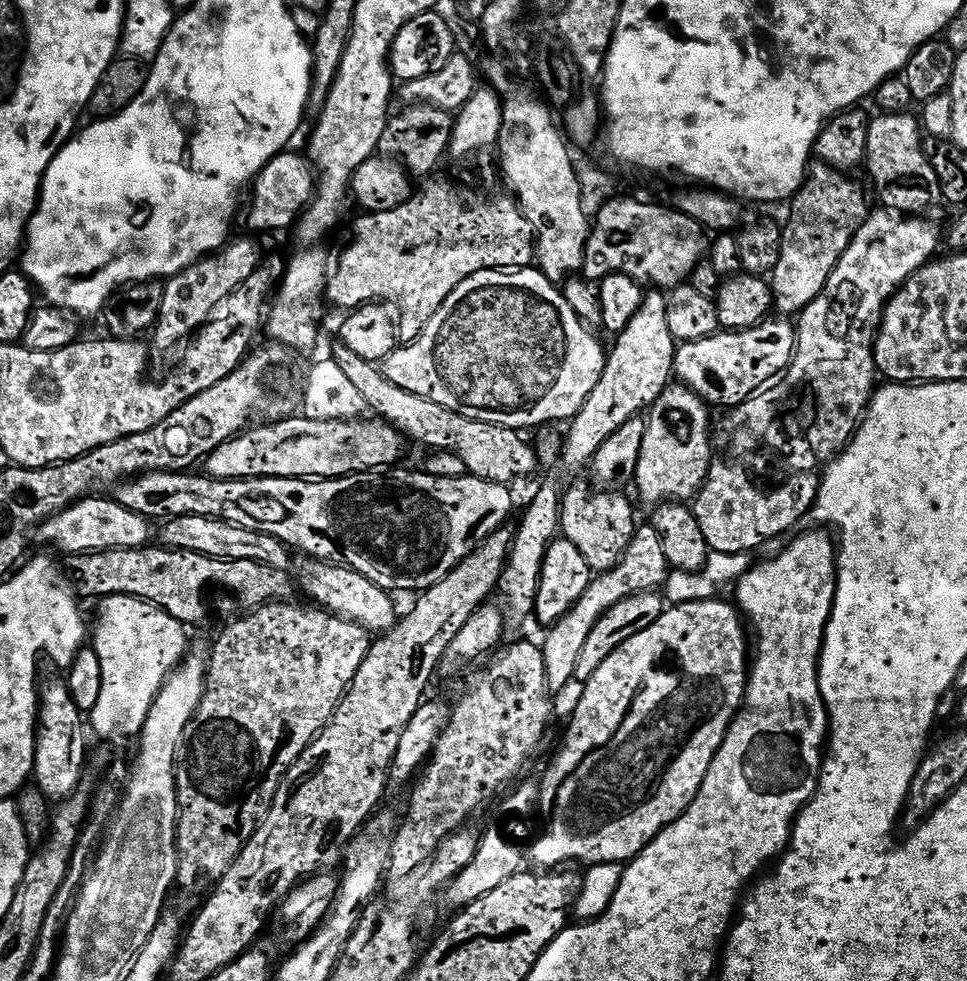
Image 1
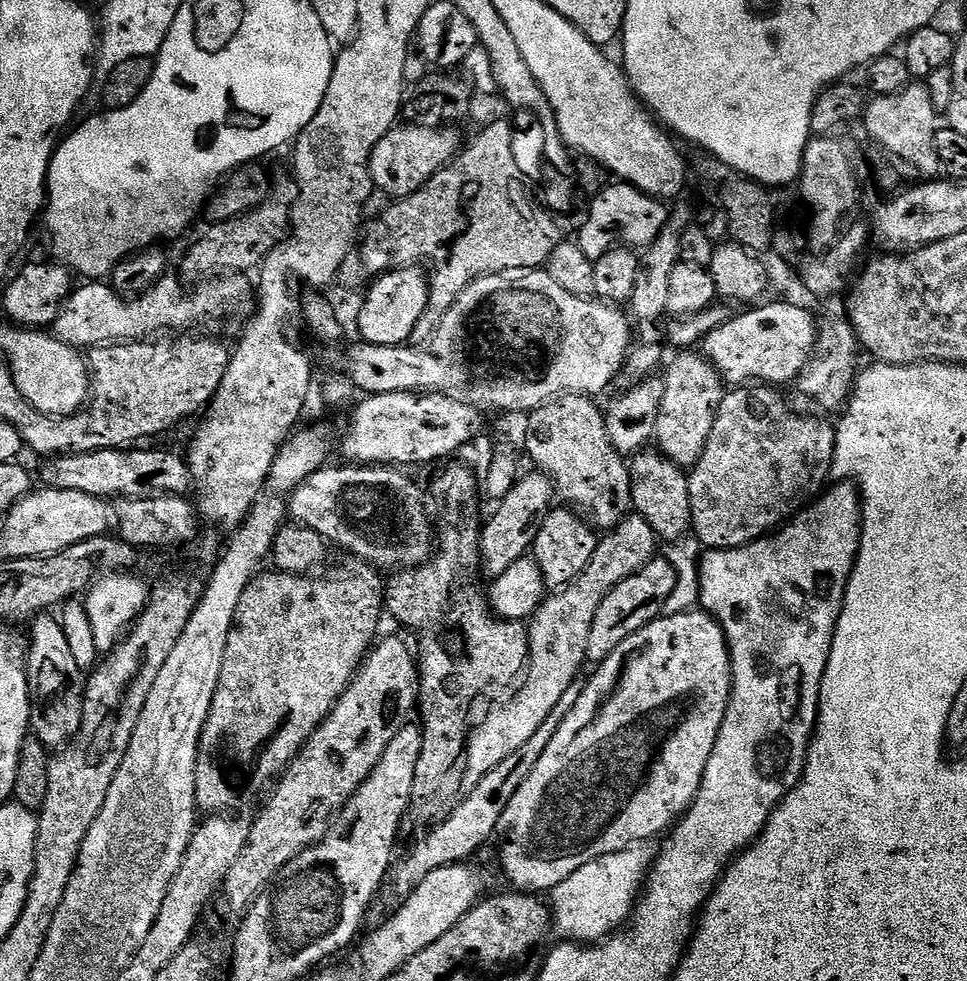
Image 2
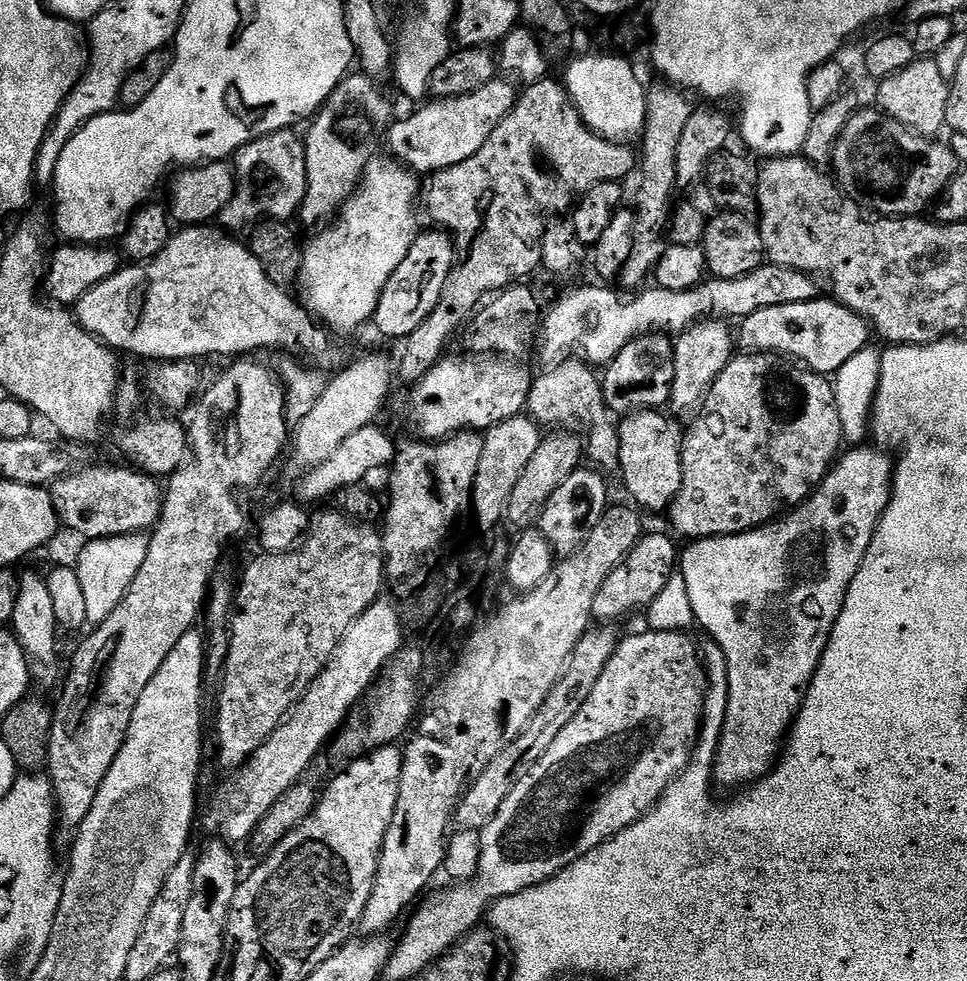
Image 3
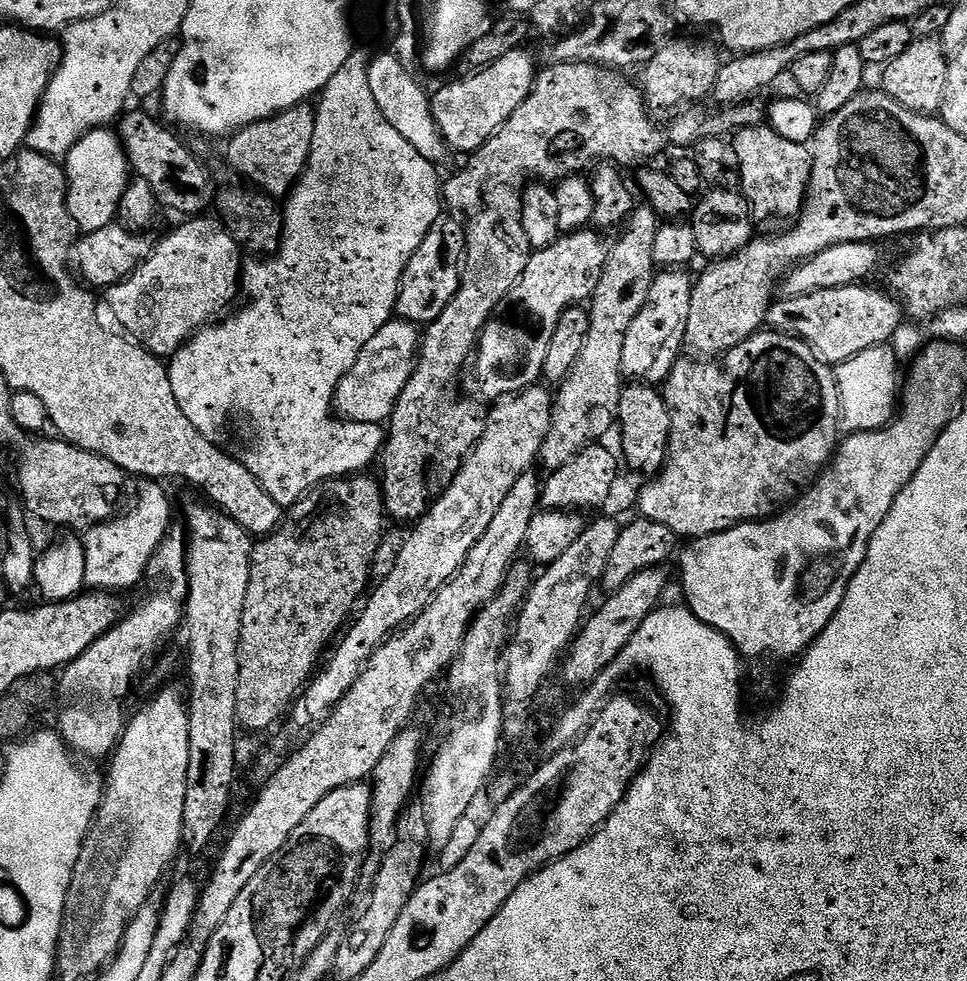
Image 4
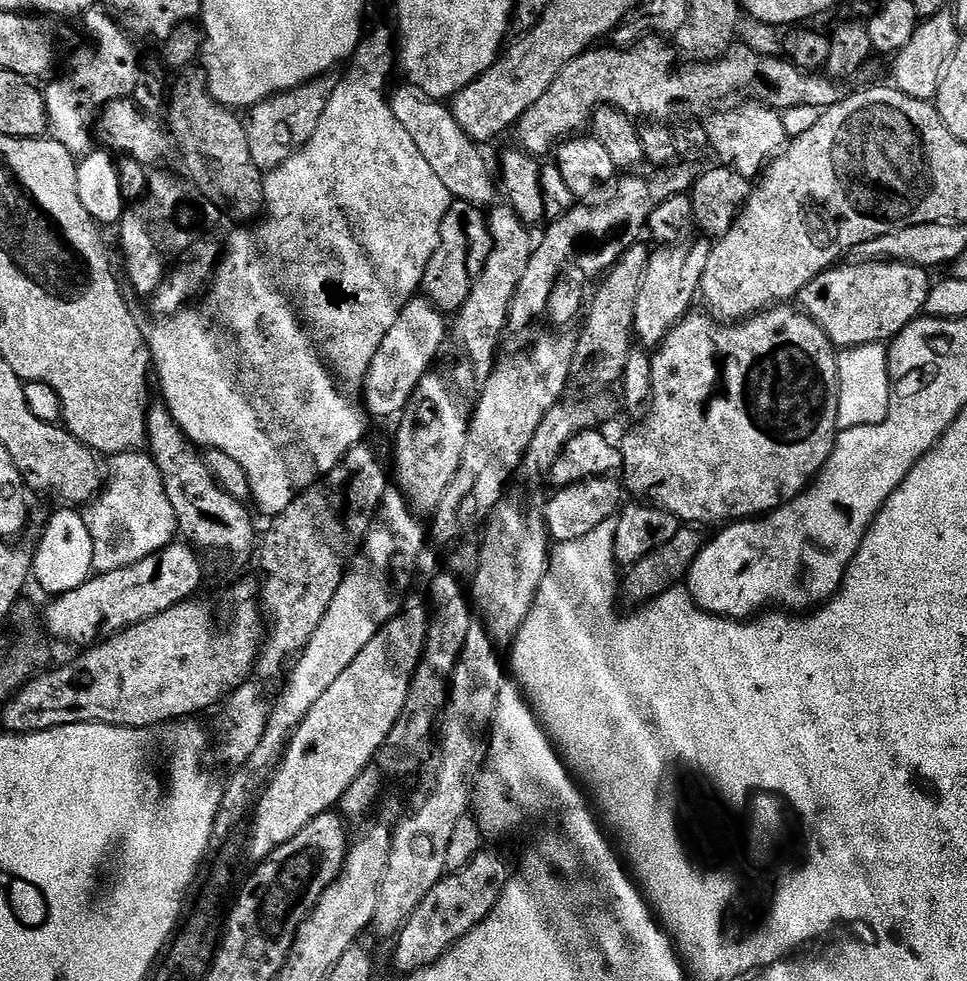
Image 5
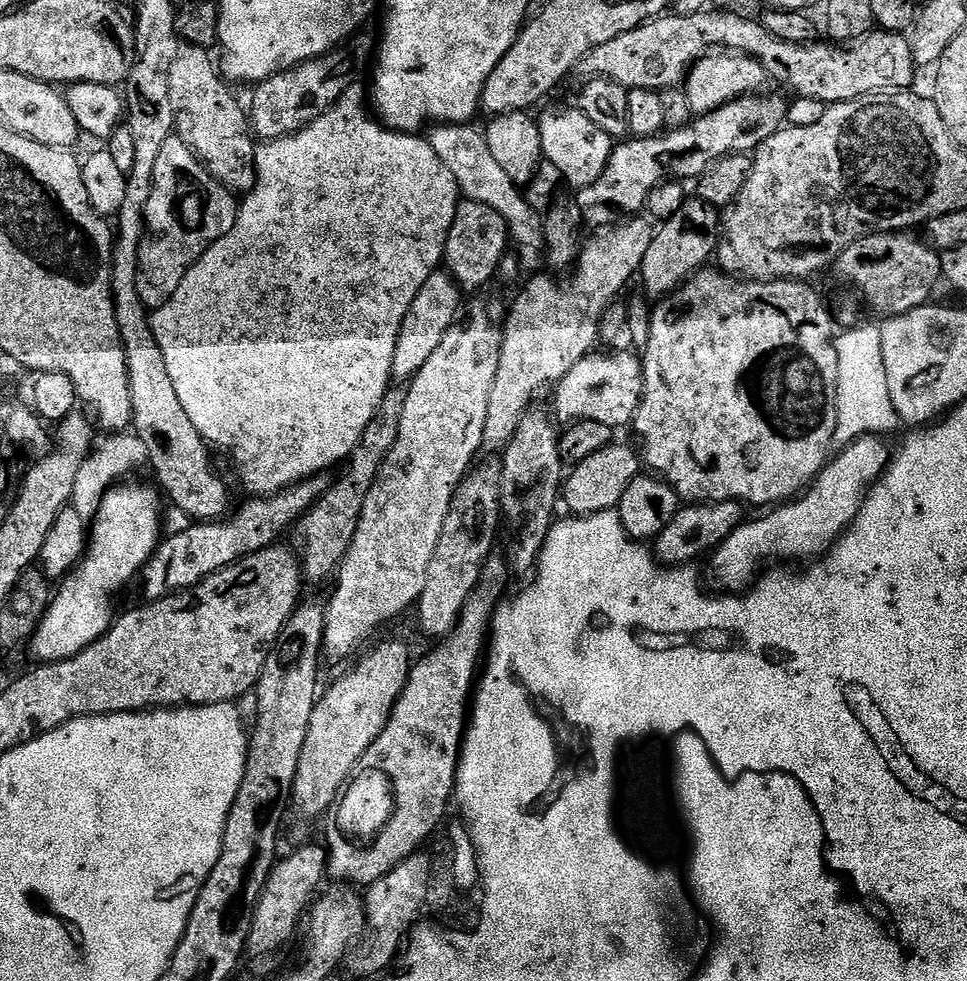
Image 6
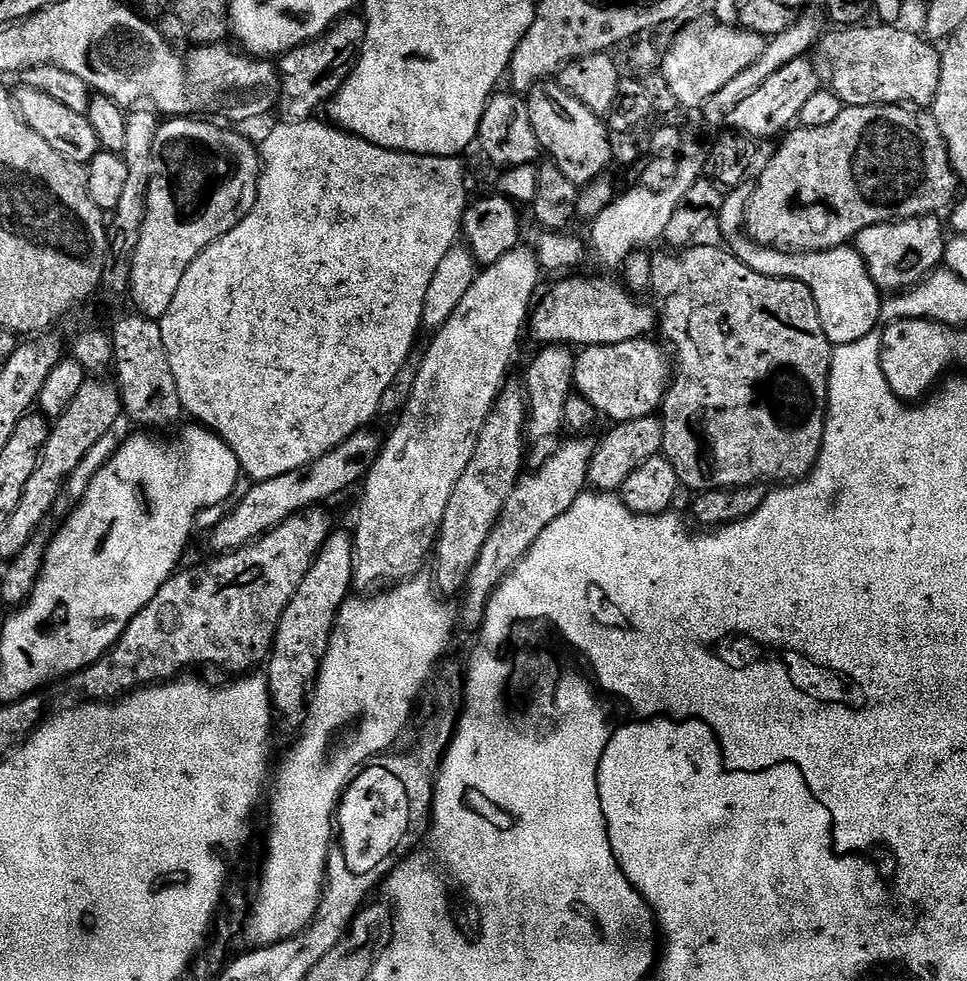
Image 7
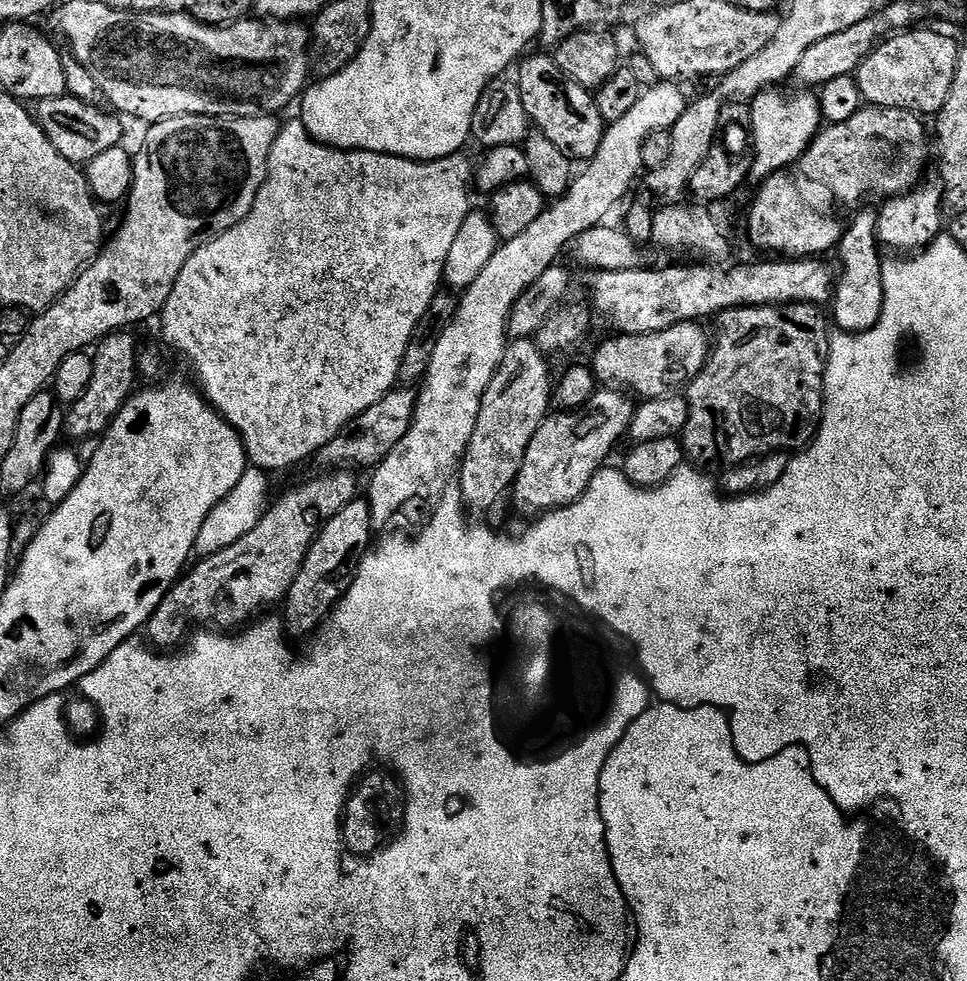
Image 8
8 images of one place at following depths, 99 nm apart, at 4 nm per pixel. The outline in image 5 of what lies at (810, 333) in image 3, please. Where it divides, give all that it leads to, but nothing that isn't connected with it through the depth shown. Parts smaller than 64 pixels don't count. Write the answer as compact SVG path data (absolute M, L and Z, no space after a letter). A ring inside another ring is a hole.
M865 260L851 263L841 263L818 274L818 278L814 278L800 292L799 307L828 335L828 341L837 349L891 342L909 322L923 313L927 296L934 285L932 280L928 281L929 269L903 264L901 260Z

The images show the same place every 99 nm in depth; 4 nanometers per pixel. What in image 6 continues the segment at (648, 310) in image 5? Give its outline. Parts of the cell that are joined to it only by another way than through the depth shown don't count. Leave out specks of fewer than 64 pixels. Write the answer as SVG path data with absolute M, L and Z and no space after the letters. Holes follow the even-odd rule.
M686 198L677 212L659 225L661 228L653 235L650 250L646 250L646 258L642 258L638 273L639 279L644 279L643 291L649 297L663 298L675 292L689 276L703 269L711 261L708 260L711 256L713 259L718 248L716 214L717 209L704 200Z

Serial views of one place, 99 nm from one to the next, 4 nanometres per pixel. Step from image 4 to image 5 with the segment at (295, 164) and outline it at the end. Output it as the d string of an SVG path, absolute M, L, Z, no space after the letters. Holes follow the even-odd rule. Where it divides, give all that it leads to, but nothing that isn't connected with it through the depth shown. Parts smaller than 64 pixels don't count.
M331 75L315 76L296 88L280 92L261 104L247 109L243 117L246 142L250 144L250 158L261 170L271 170L282 166L318 130L322 114L329 111L333 103L332 91L338 86Z

